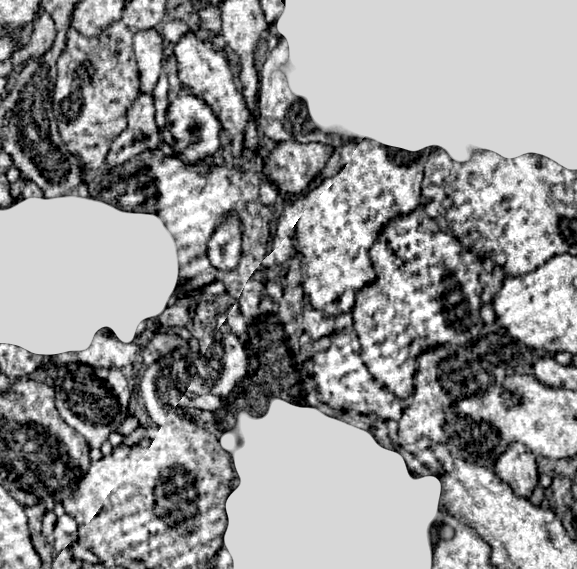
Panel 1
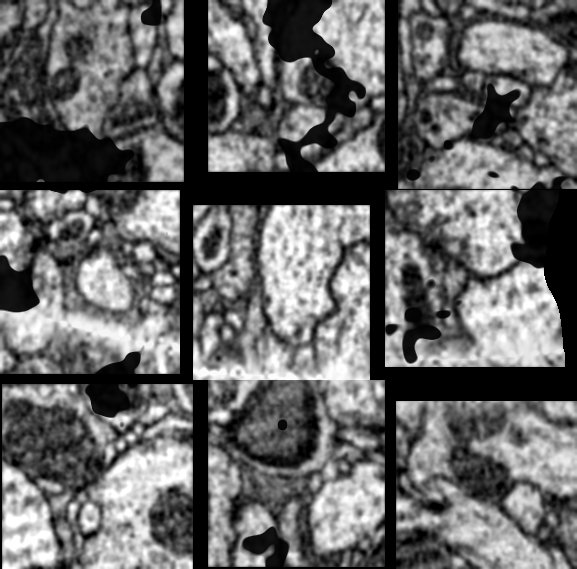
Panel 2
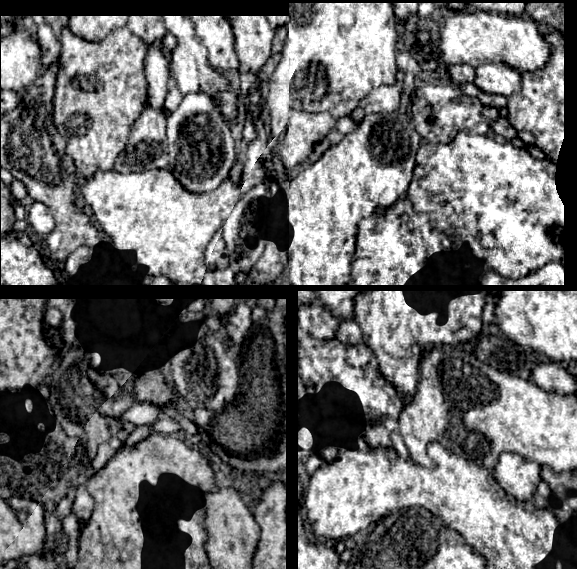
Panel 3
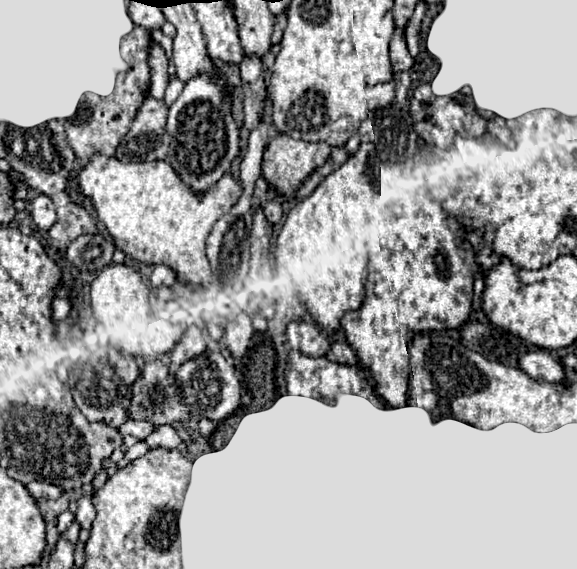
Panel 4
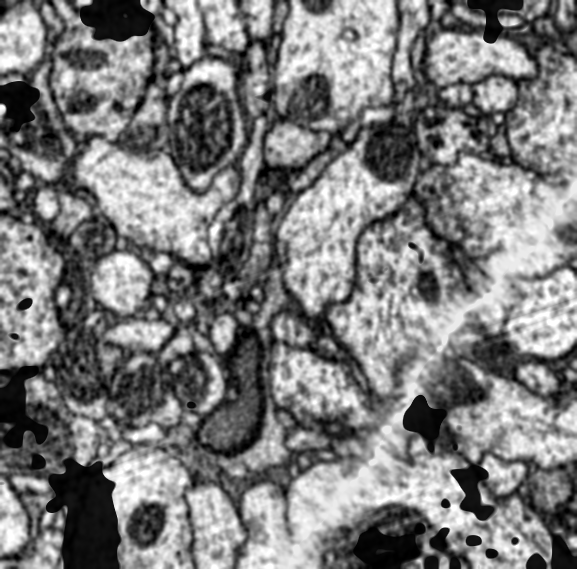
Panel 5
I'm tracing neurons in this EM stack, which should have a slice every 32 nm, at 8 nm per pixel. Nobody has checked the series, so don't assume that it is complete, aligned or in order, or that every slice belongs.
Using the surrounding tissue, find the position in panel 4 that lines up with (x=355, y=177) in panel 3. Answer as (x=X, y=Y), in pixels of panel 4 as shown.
(x=353, y=209)

